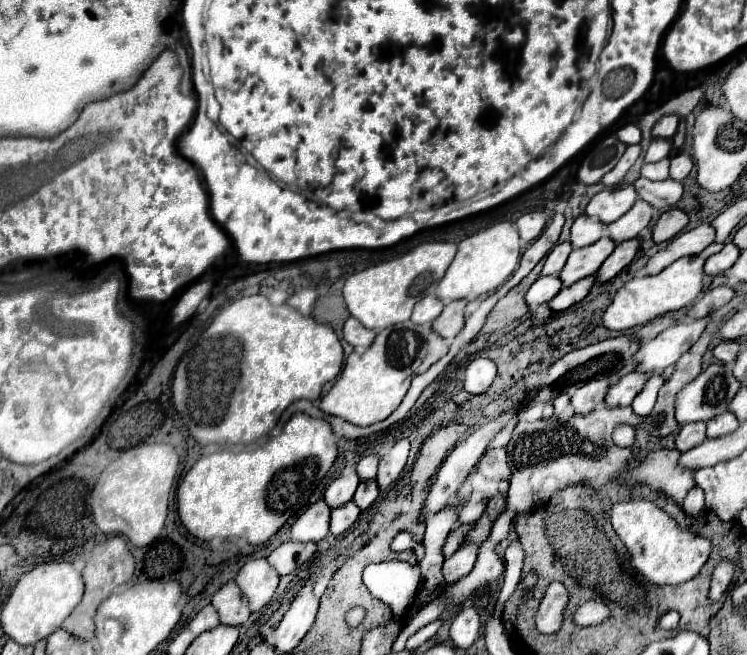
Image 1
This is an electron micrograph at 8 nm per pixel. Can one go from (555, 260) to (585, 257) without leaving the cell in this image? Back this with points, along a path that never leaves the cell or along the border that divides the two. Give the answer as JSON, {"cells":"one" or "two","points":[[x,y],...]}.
{"cells":"two","points":[[557,275],[562,271],[562,268],[564,268],[564,266],[566,265],[566,262],[568,261],[568,256],[570,255],[570,252],[573,249]]}

